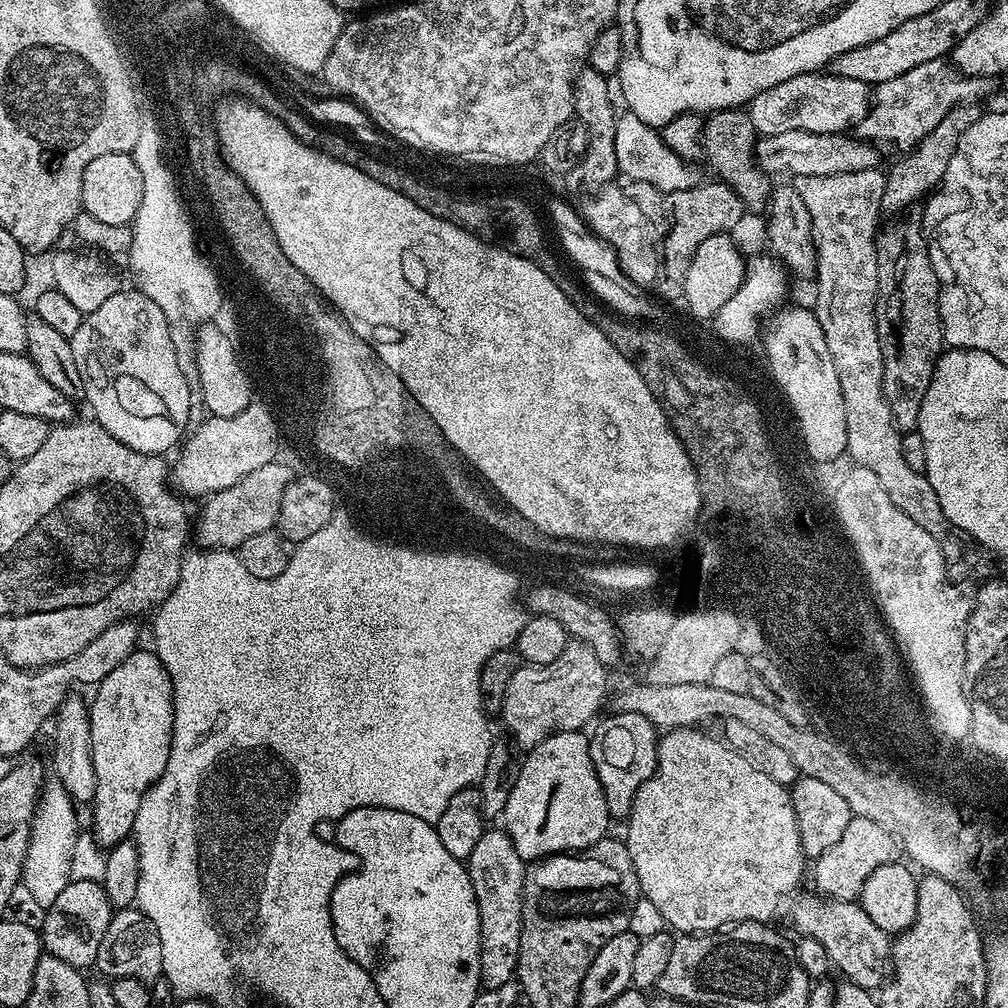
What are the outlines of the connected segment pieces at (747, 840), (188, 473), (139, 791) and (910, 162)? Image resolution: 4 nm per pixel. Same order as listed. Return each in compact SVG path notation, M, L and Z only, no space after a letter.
M693 726L690 728L674 728L665 731L659 737L656 746L656 774L651 776L638 790L634 798L634 806L626 821L628 827L628 852L626 858L634 866L638 874L640 891L643 899L654 902L662 914L665 925L676 934L703 934L719 932L729 926L747 924L749 922L772 922L780 903L795 890L804 876L806 857L800 849L798 838L798 822L794 818L791 791L785 785L774 782L762 770L747 760L741 752L729 748L722 740L707 736L704 730Z
M248 406L242 414L234 414L234 418L209 415L204 422L194 436L187 437L188 445L186 440L179 449L181 452L176 465L173 463L170 468L171 483L185 497L207 498L218 490L226 490L246 478L246 474L254 474L254 470L258 470L258 466L263 466L264 461L272 456L275 432L263 408Z
M137 650L122 662L122 666L114 666L100 684L95 685L96 697L90 700L90 733L93 742L94 774L97 775L97 792L92 809L91 831L97 843L105 849L113 848L123 840L132 836L134 818L138 814L138 806L142 806L142 798L146 790L150 790L153 782L166 770L166 762L170 758L172 745L172 723L174 722L174 706L172 705L172 683L168 677L166 666L156 657L155 651Z
M976 102L956 105L954 110L950 110L950 113L934 126L926 138L920 140L913 149L901 155L904 157L890 170L887 169L881 206L881 211L885 215L896 214L906 209L910 204L916 200L921 201L939 187L947 167L950 166L962 132L968 130L970 126L974 126L974 122L983 115L983 109L980 107L981 105Z

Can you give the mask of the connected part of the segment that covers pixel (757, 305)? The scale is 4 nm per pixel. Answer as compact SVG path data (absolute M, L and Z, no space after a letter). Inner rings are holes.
M771 255L756 256L753 259L751 257L745 263L744 282L738 293L734 294L710 321L713 335L732 346L748 344L755 337L757 339L762 318L765 315L766 318L769 312L779 309L785 303L784 298L788 292L787 279L789 280L787 271Z

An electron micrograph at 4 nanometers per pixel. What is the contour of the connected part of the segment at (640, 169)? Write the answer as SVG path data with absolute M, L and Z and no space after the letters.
M624 110L616 117L614 130L614 154L618 158L618 172L621 177L638 182L650 182L664 193L695 188L698 183L696 172L689 161L666 146L663 135L657 129L642 122L634 113Z

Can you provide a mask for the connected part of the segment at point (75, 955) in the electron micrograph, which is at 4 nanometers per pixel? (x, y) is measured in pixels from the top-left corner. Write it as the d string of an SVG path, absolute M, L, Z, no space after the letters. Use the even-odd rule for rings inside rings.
M69 880L62 894L58 894L43 913L44 925L38 928L43 951L54 958L62 958L62 962L75 968L91 969L98 958L98 946L102 946L102 937L106 934L106 926L110 926L113 911L103 883Z

